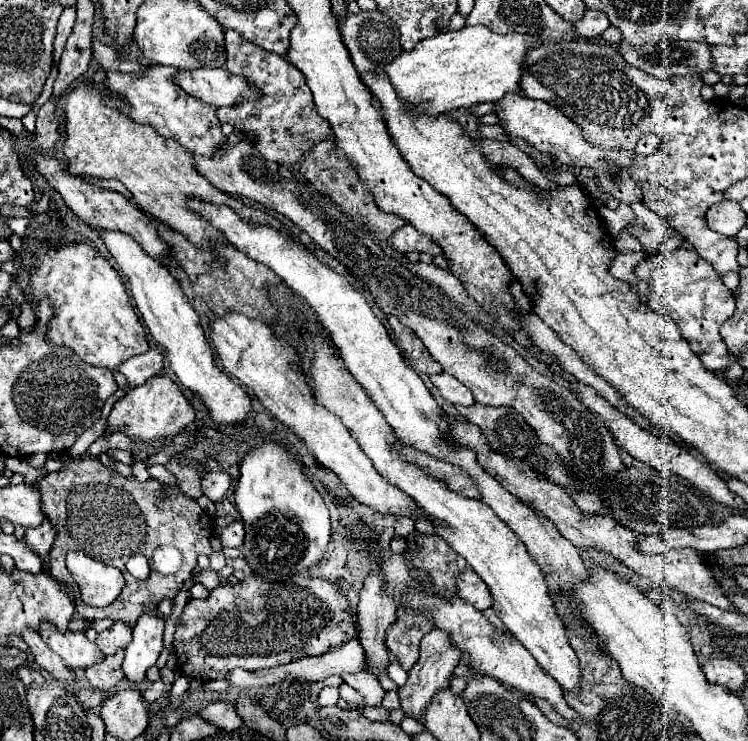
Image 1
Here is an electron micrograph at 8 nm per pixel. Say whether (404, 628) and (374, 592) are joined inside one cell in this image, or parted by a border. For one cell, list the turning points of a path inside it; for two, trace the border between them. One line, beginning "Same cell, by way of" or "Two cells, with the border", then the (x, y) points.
Two cells, with the border (392, 660), (391, 652), (388, 650), (386, 644), (386, 636), (388, 630), (392, 627), (392, 624), (396, 623), (396, 618), (399, 613)

